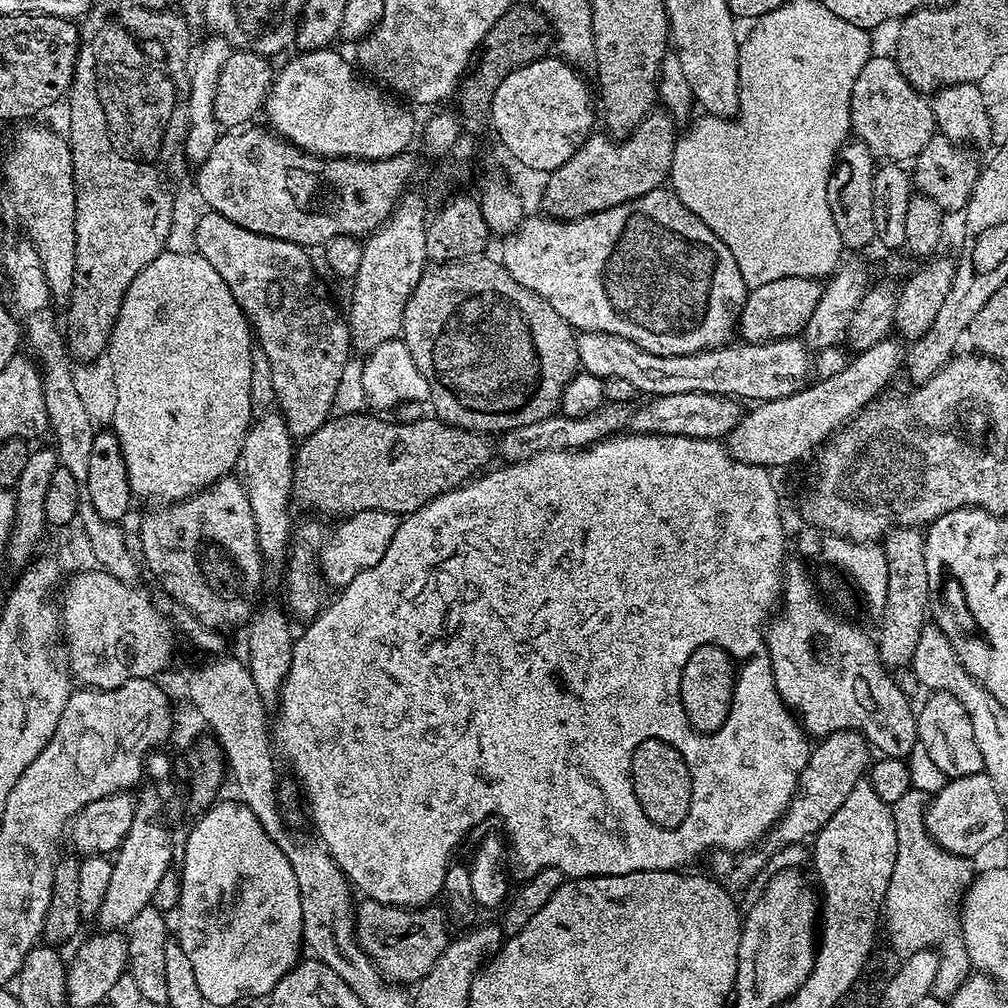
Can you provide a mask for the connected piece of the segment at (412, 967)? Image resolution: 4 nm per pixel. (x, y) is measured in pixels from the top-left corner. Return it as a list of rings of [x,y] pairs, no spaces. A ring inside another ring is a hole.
[[[377,900],[361,901],[355,905],[356,940],[361,950],[389,981],[401,986],[415,985],[436,965],[448,945],[450,924],[443,907],[395,908]]]

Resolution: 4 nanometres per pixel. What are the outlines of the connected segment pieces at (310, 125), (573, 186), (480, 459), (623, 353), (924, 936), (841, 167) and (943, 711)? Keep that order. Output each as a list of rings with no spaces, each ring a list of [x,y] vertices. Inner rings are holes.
[[[332,48],[292,56],[275,73],[268,92],[266,113],[271,131],[314,156],[385,160],[407,153],[412,135],[415,132],[417,135],[418,120],[416,124],[415,118],[403,108],[405,105],[383,87],[367,79],[359,80],[357,69],[349,64]]]
[[[653,110],[648,113],[646,118],[642,118],[642,122],[638,122],[638,126],[630,135],[623,138],[613,138],[607,134],[593,134],[588,137],[587,140],[582,142],[582,146],[578,146],[578,150],[574,150],[574,154],[570,158],[566,158],[566,162],[562,162],[562,166],[558,166],[553,172],[547,173],[546,179],[548,180],[544,184],[544,193],[540,196],[540,208],[539,211],[543,215],[552,217],[553,220],[577,220],[583,216],[589,216],[590,214],[598,214],[602,210],[610,210],[614,206],[622,206],[622,202],[630,202],[634,198],[642,198],[642,194],[650,194],[650,190],[661,187],[669,179],[672,171],[672,159],[674,158],[674,146],[676,145],[676,138],[678,130],[674,128],[676,126],[674,117],[668,112],[663,110]]]
[[[344,416],[341,420],[336,419],[330,418],[321,428],[314,430],[314,434],[299,441],[292,465],[292,500],[304,508],[317,508],[335,518],[370,510],[397,514],[413,512],[443,492],[469,483],[477,473],[493,463],[487,435],[455,428],[443,420],[421,418],[391,424],[376,416]]]
[[[580,332],[576,349],[583,371],[594,374],[600,380],[623,378],[645,397],[669,396],[705,392],[719,396],[731,396],[747,402],[777,400],[794,394],[809,383],[808,371],[812,368],[813,353],[803,339],[768,340],[764,344],[729,342],[719,348],[708,348],[694,354],[650,354],[642,346],[634,346],[630,338],[618,338],[618,334]]]
[[[919,790],[902,794],[902,798],[891,805],[894,830],[898,830],[898,858],[894,861],[894,874],[890,874],[890,886],[884,895],[882,924],[885,929],[888,927],[888,940],[894,951],[901,952],[901,957],[924,949],[935,951],[939,964],[931,995],[947,1002],[973,971],[964,936],[960,933],[957,904],[974,879],[973,861],[948,852],[932,839],[924,821],[929,801],[926,796],[924,800]]]
[[[858,138],[849,139],[840,147],[836,155],[836,165],[832,167],[830,182],[828,183],[828,201],[830,215],[834,217],[834,226],[838,226],[838,238],[842,238],[845,249],[864,248],[868,243],[876,240],[874,230],[874,174],[878,167],[871,150]]]
[[[934,692],[929,695],[926,706],[922,706],[916,714],[918,726],[918,744],[928,755],[928,760],[944,775],[944,778],[969,776],[984,771],[982,753],[978,750],[978,742],[974,742],[974,726],[970,726],[970,714],[966,714],[962,702],[954,698],[954,694]]]

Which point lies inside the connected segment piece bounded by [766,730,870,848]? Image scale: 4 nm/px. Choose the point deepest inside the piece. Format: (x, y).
(830, 776)

